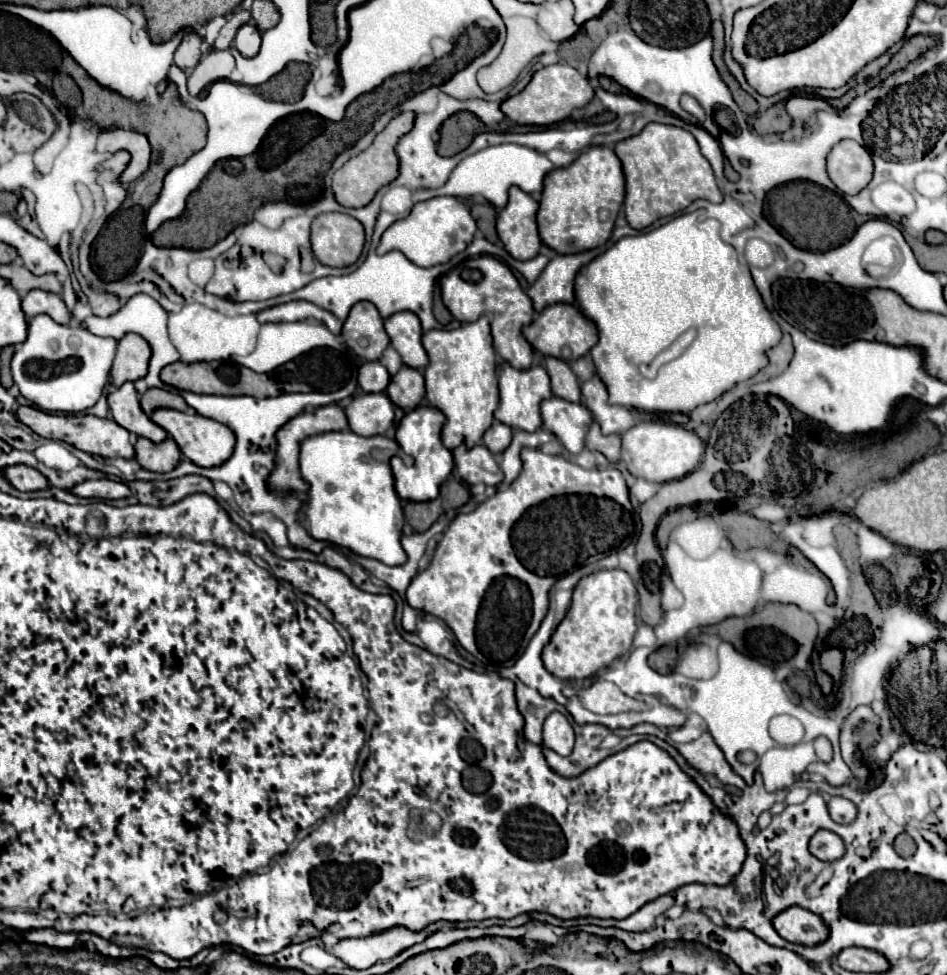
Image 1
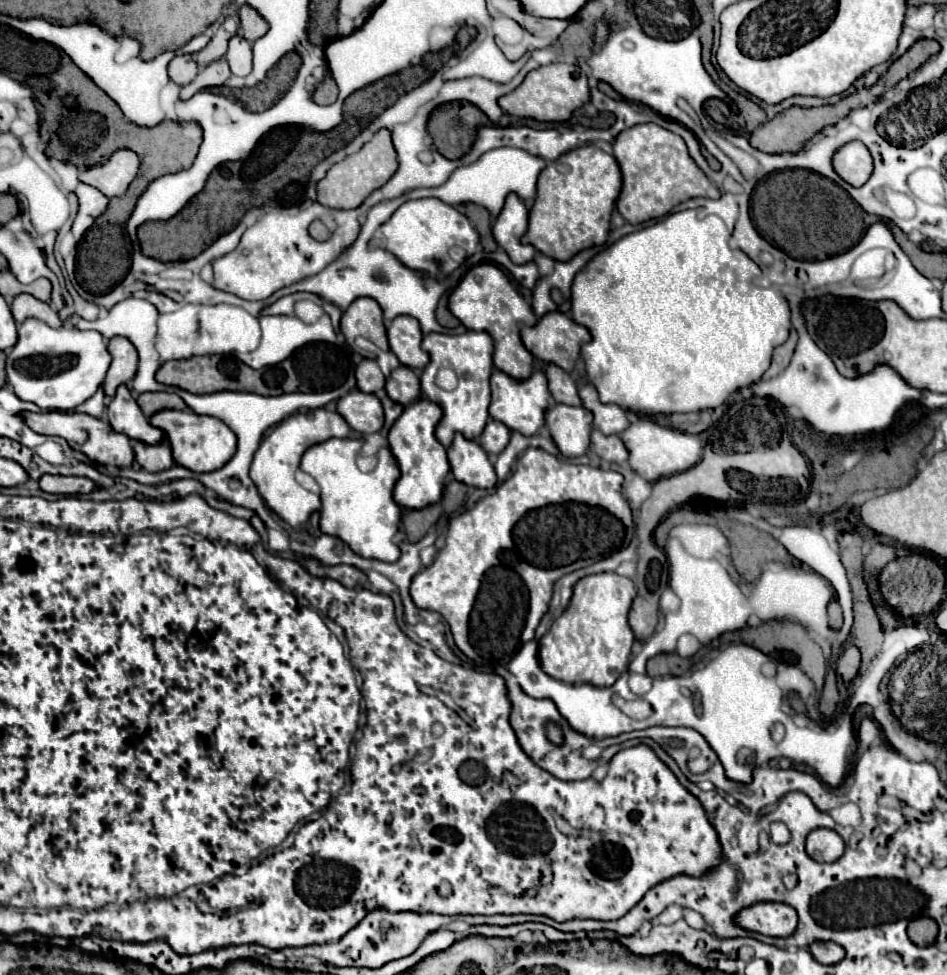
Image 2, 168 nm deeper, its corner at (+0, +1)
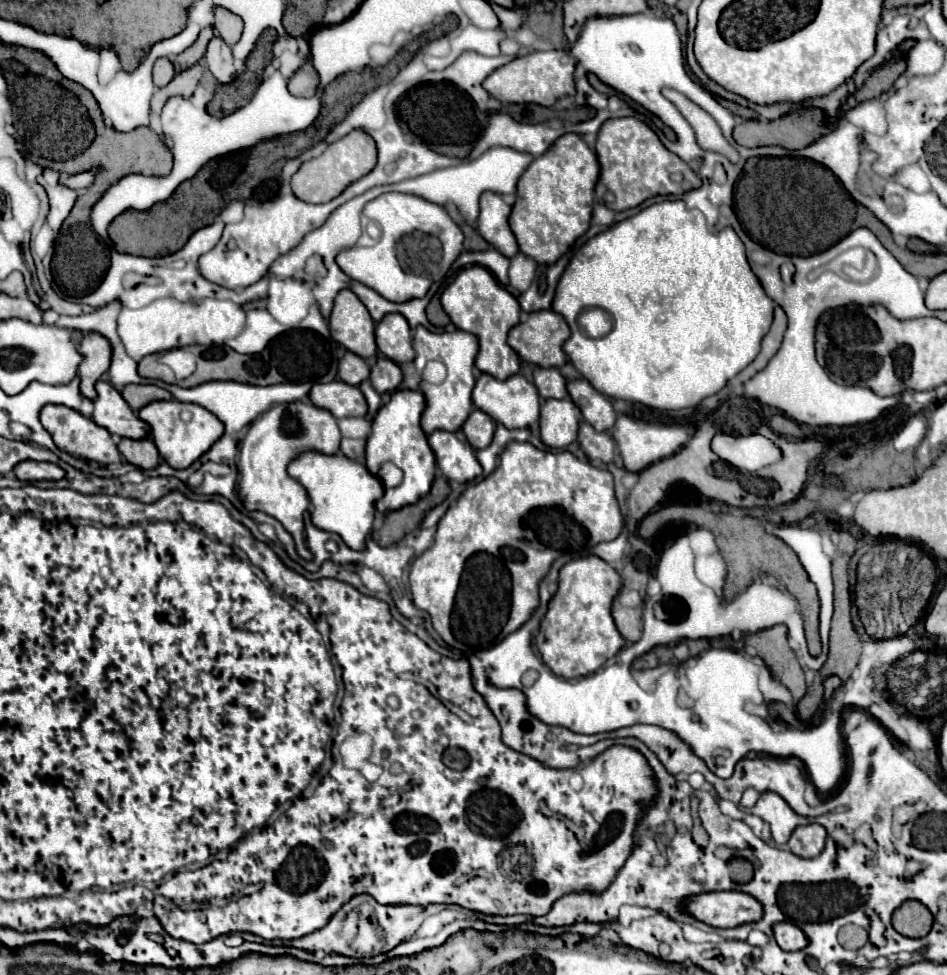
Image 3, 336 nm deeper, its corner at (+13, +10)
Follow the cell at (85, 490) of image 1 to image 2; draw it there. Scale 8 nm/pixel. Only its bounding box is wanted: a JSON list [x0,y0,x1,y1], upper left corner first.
[39,475,97,495]

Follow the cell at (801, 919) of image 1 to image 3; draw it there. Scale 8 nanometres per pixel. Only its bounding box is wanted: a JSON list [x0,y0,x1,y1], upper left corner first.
[686,890,764,928]

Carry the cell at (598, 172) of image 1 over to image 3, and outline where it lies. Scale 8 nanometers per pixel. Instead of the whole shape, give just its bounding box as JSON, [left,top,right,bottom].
[510,134,600,264]

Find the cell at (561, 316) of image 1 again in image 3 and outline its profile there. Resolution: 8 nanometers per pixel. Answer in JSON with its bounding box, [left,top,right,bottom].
[508,310,570,368]

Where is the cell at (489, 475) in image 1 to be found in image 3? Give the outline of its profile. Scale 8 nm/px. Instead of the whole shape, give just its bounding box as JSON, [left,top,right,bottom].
[428,430,482,482]

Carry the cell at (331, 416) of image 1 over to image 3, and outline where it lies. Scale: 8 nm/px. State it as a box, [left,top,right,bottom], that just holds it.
[238,400,340,560]

